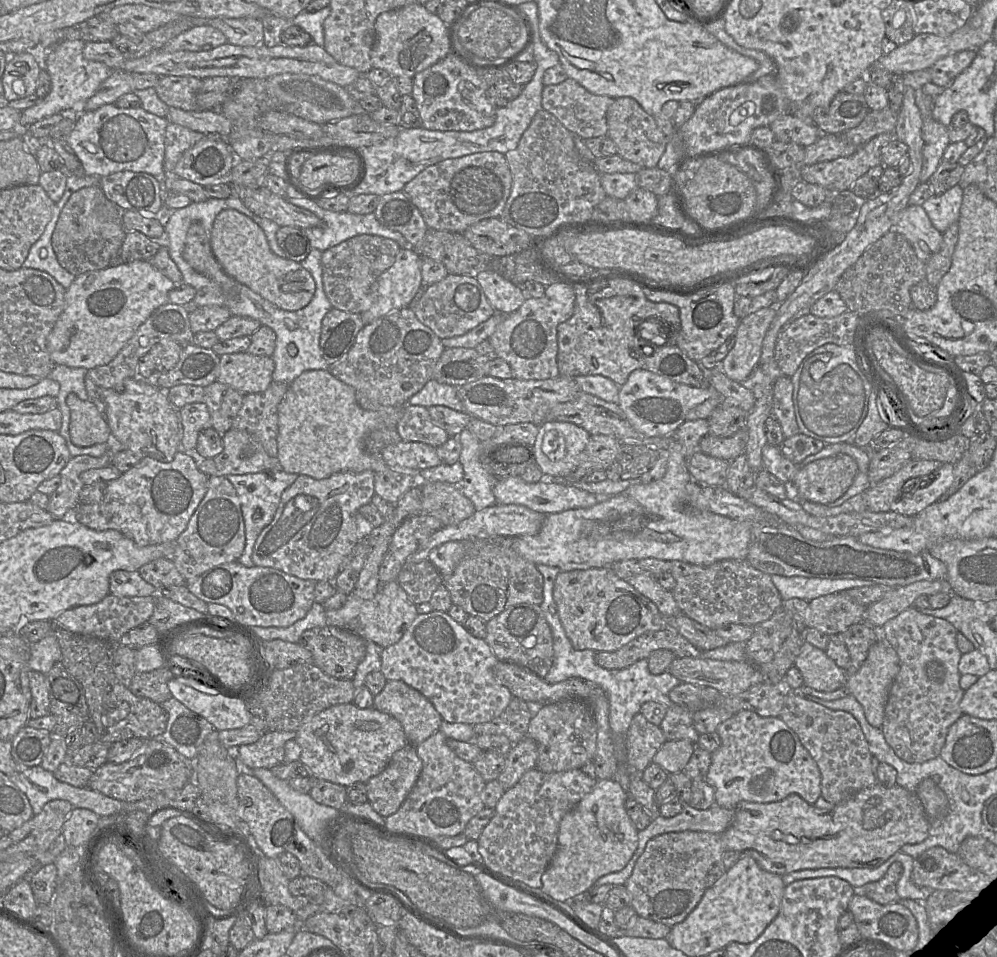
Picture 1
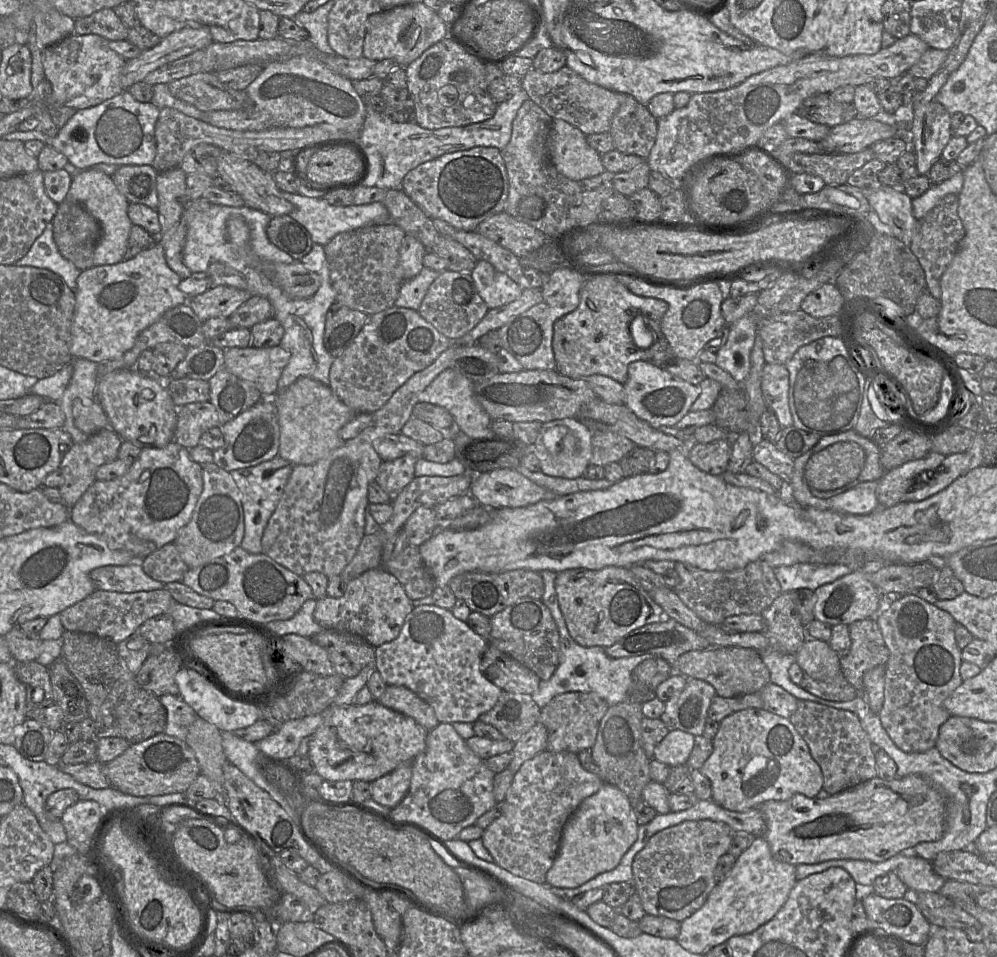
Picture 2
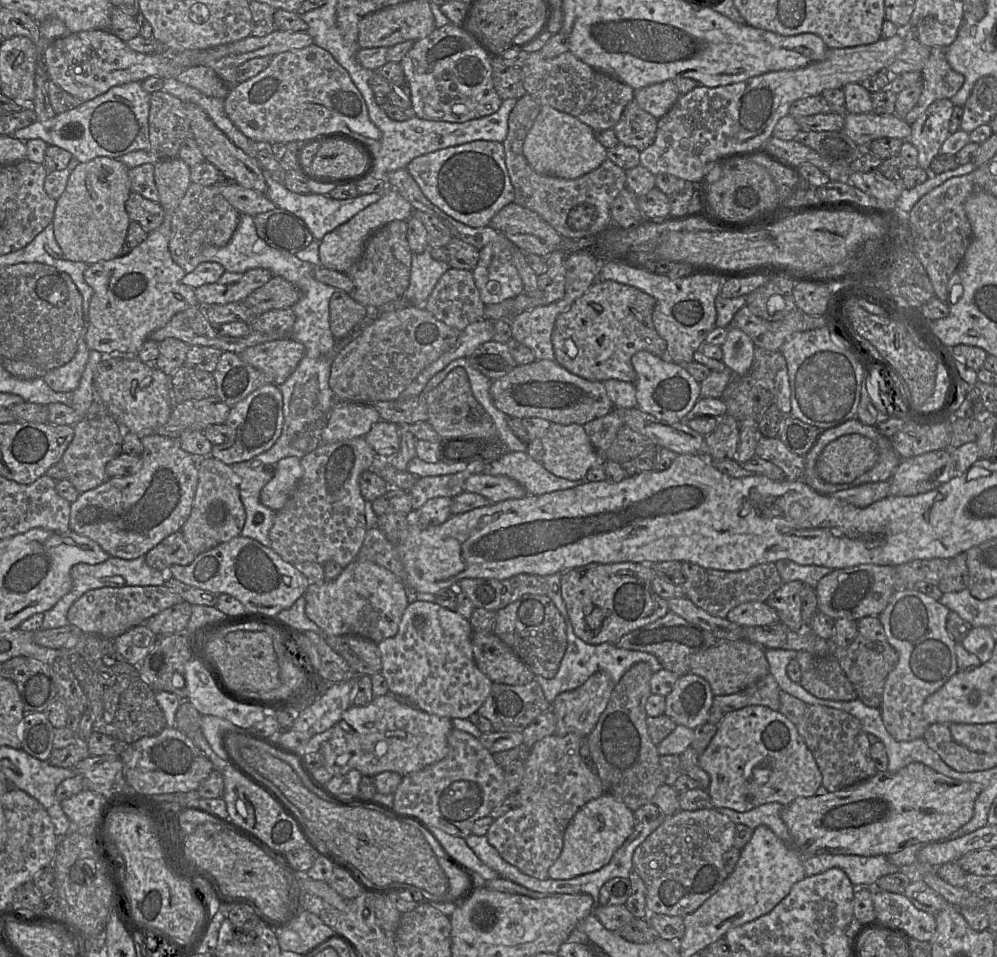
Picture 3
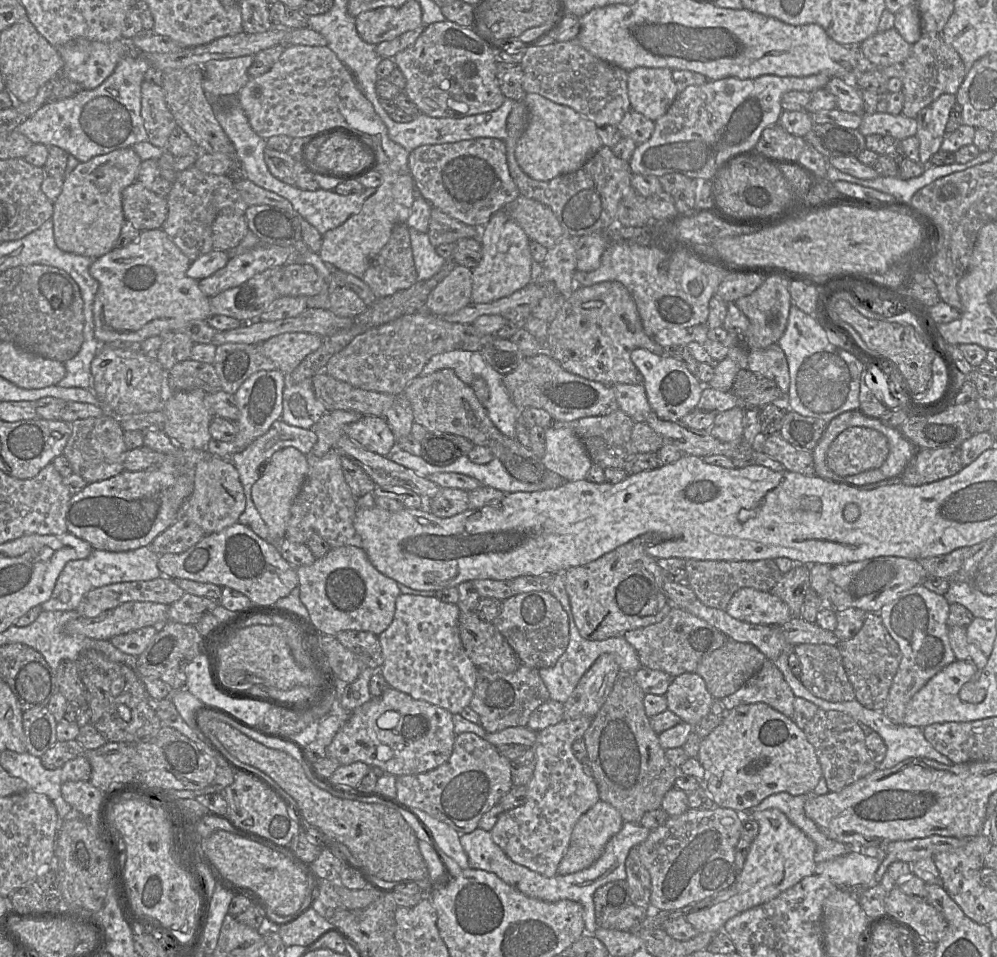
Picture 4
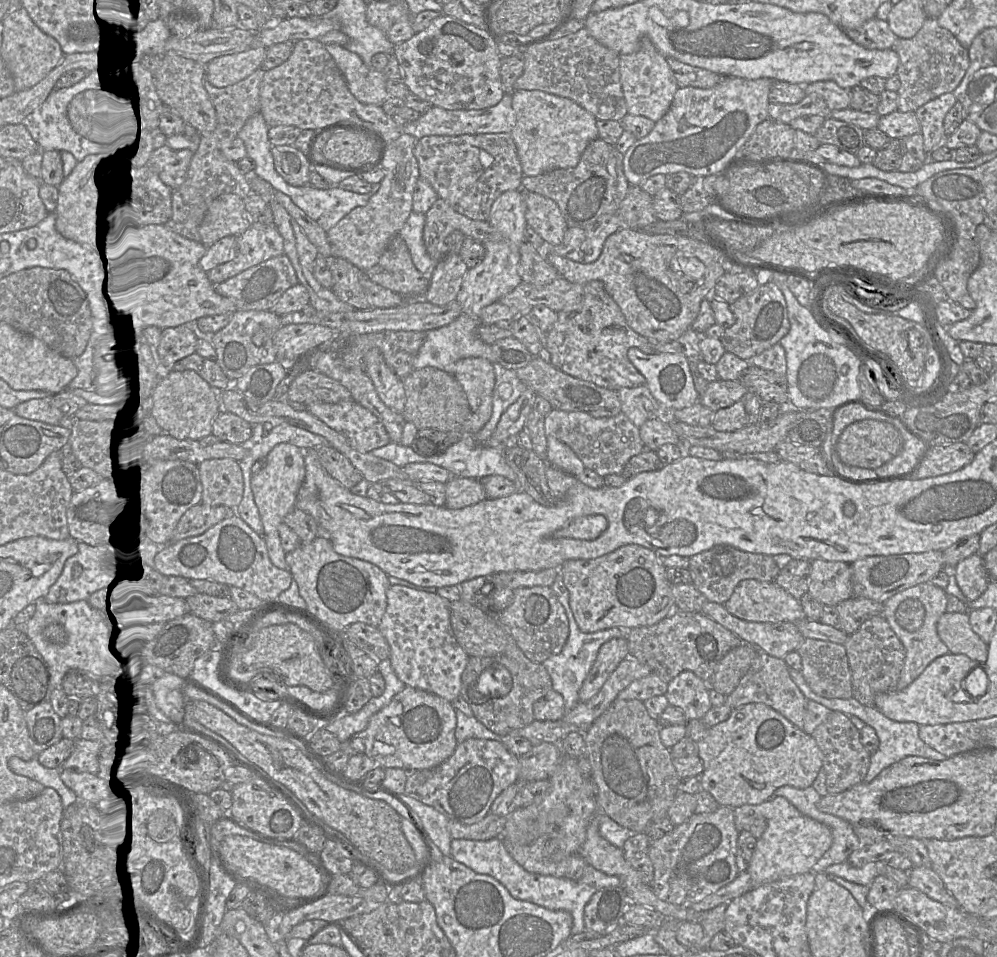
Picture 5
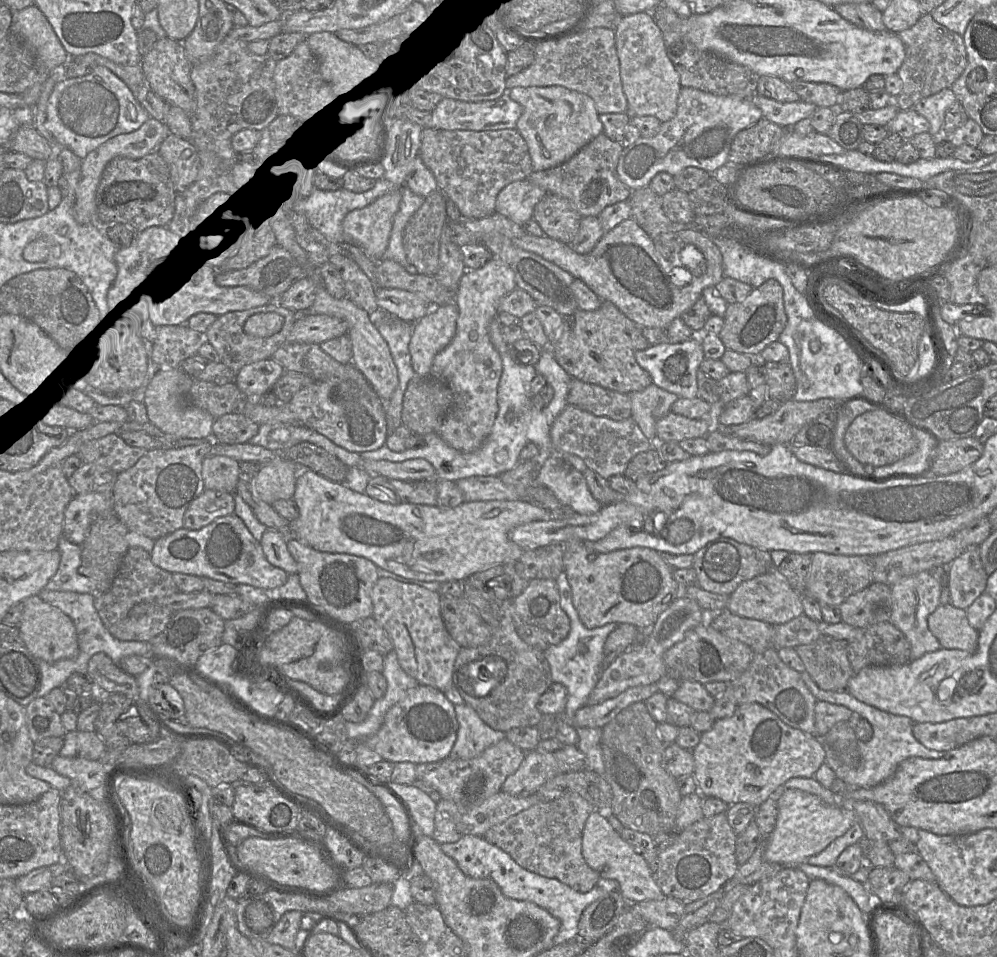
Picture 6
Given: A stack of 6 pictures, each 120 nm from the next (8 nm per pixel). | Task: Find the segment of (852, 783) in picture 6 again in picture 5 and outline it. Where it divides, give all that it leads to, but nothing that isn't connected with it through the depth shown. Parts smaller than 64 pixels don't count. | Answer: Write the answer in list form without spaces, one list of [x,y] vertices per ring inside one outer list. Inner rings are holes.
[[[789,667],[789,673],[794,681],[794,683],[798,686],[801,690],[803,695],[806,697],[807,700],[815,701],[831,711],[840,711],[848,716],[854,715],[861,719],[865,724],[871,726],[875,731],[879,739],[879,747],[878,749],[870,755],[870,765],[867,771],[867,774],[863,780],[865,783],[871,782],[873,779],[879,775],[879,773],[887,768],[888,766],[892,765],[895,762],[907,757],[907,756],[920,756],[924,758],[930,758],[936,761],[942,761],[946,759],[946,757],[939,753],[938,751],[934,750],[926,743],[924,743],[919,737],[919,726],[915,722],[898,722],[894,721],[884,714],[882,714],[878,709],[874,706],[866,706],[861,704],[858,700],[854,697],[848,699],[827,699],[823,698],[817,694],[815,694],[811,688],[806,683],[801,671],[796,671]]]

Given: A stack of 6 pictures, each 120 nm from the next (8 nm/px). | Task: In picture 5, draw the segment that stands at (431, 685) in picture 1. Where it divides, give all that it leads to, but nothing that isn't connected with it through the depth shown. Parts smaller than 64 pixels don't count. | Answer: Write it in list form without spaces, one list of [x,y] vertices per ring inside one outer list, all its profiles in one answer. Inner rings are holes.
[[[391,585],[387,592],[387,607],[378,626],[390,646],[392,668],[406,686],[418,688],[452,702],[461,693],[461,677],[470,656],[458,644],[451,627],[451,602],[437,593],[424,592],[402,585]]]

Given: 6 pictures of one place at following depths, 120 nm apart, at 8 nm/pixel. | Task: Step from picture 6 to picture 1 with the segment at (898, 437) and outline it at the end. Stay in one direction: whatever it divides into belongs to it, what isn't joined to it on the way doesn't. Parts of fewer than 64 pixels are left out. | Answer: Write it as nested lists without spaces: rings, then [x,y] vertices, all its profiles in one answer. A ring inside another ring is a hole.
[[[837,454],[799,466],[792,479],[796,499],[833,503],[847,491],[857,472],[856,461],[847,454]]]

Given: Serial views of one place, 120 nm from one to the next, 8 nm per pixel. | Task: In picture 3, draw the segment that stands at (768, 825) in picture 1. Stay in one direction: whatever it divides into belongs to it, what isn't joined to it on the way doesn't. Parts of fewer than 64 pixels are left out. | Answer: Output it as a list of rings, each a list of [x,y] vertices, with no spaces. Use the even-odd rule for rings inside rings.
[[[912,762],[896,772],[877,772],[875,775],[835,792],[812,797],[799,797],[785,806],[781,819],[793,838],[790,846],[802,857],[815,854],[844,854],[860,856],[891,855],[914,844],[947,840],[970,821],[981,786],[963,782],[920,762]]]

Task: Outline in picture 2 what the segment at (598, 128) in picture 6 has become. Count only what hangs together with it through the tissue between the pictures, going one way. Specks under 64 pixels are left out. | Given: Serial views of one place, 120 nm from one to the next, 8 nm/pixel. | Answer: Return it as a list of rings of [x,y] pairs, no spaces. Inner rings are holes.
[[[554,119],[548,136],[548,154],[556,169],[572,180],[582,180],[605,171],[602,155],[587,142],[578,128]]]

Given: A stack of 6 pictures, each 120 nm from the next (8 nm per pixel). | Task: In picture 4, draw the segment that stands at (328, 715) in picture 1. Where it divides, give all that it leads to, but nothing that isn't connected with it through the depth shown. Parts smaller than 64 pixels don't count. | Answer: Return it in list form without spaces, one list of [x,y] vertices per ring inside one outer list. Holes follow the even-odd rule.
[[[388,687],[381,696],[372,697],[349,712],[345,724],[326,746],[326,757],[337,760],[340,765],[363,762],[397,777],[424,773],[445,763],[452,754],[456,737],[452,716],[451,712],[442,707],[415,699],[407,693]]]

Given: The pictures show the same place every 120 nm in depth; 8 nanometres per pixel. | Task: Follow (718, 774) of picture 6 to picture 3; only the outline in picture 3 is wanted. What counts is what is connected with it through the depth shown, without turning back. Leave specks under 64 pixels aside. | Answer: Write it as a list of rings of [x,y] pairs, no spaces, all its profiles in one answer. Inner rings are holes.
[[[766,706],[726,713],[698,761],[710,777],[707,792],[715,809],[747,812],[773,802],[785,807],[799,797],[814,796],[822,785],[819,767],[796,726]]]

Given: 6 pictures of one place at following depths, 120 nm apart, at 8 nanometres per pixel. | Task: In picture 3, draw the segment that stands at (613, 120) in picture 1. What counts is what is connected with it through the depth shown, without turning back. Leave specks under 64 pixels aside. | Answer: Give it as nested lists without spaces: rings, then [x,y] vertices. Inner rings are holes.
[[[633,99],[624,109],[613,130],[620,143],[642,151],[654,142],[657,121]]]

